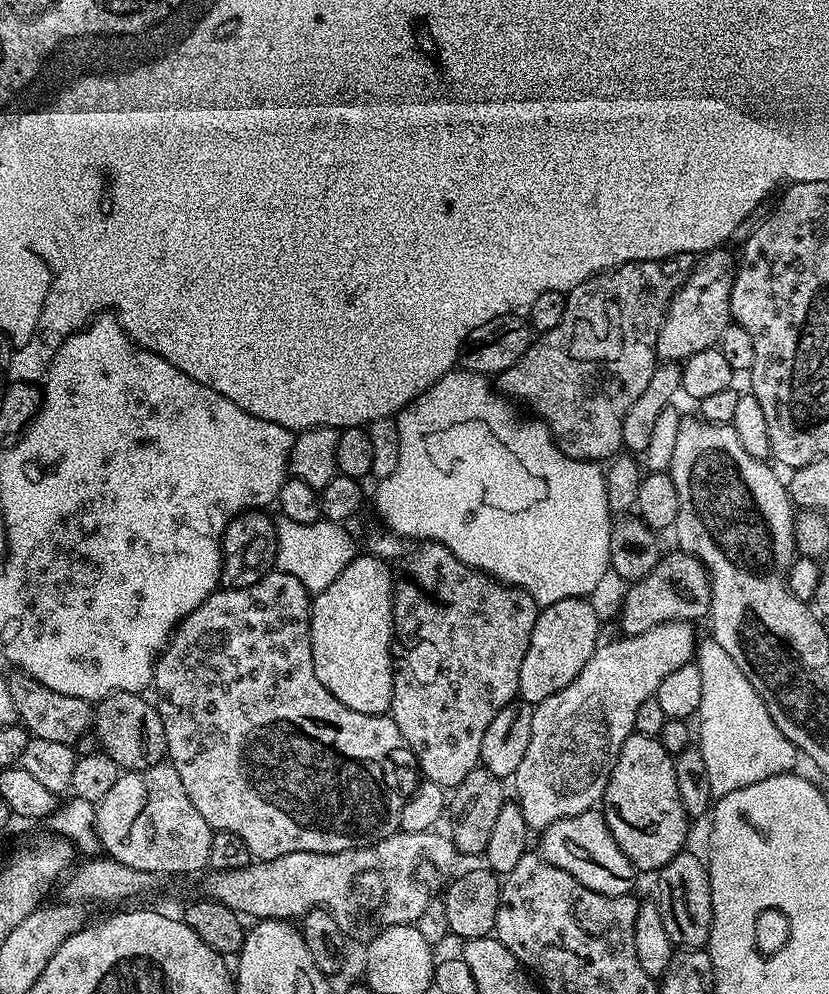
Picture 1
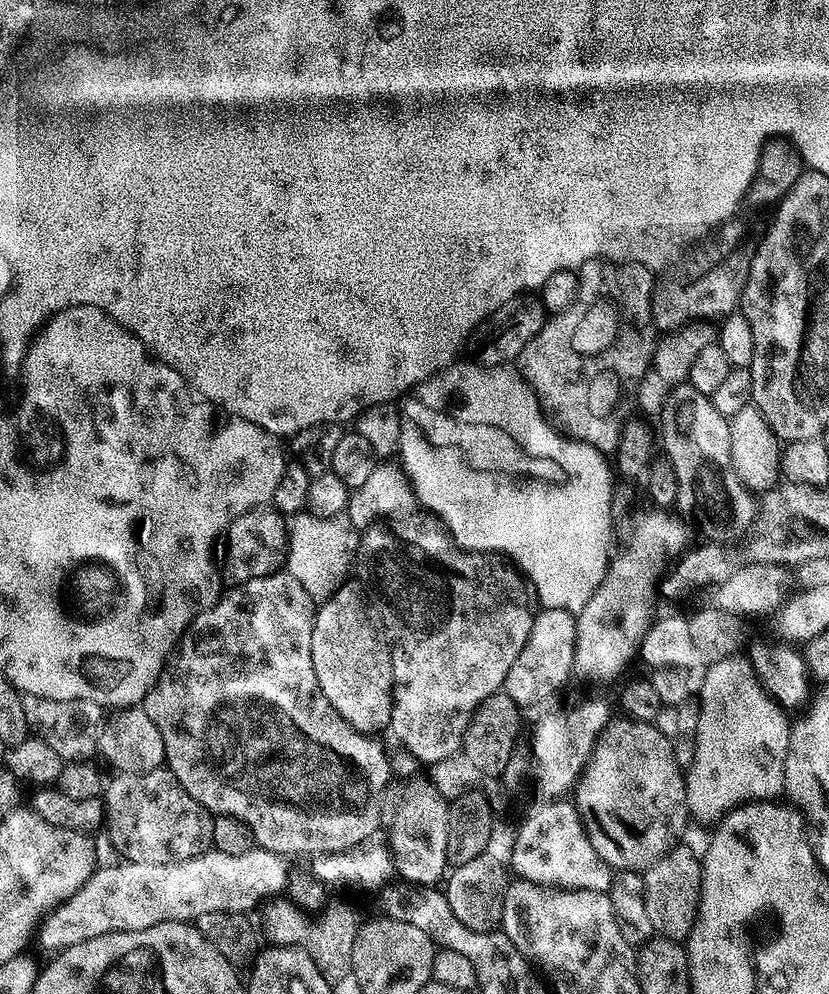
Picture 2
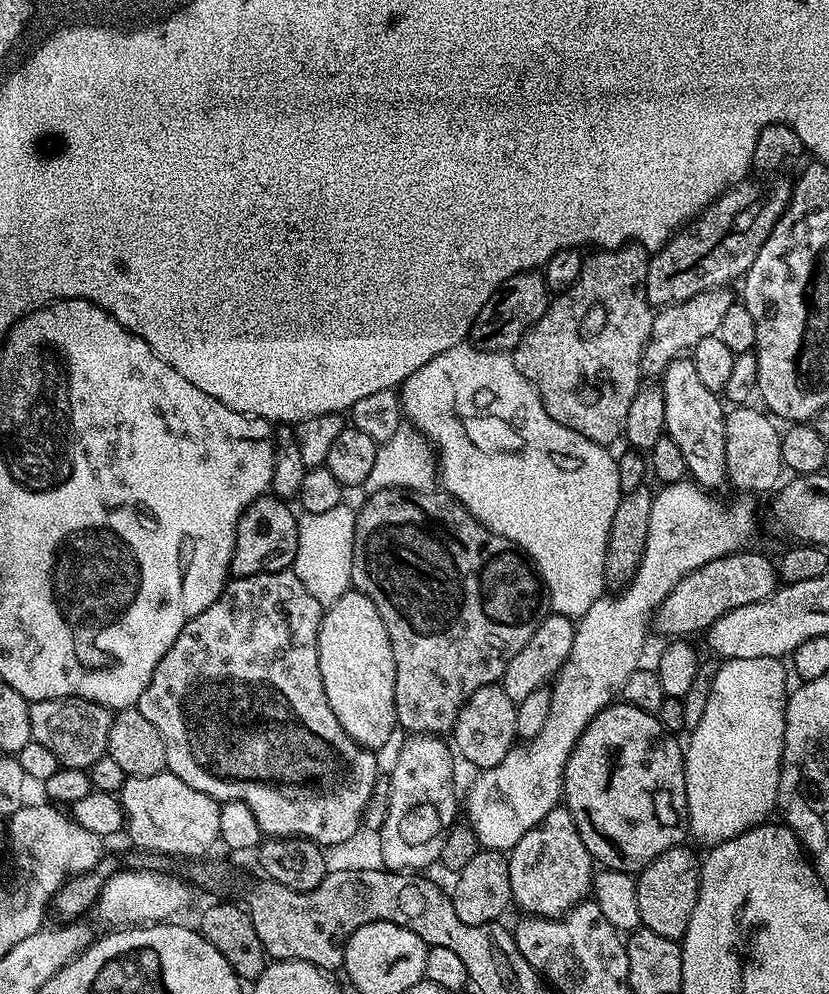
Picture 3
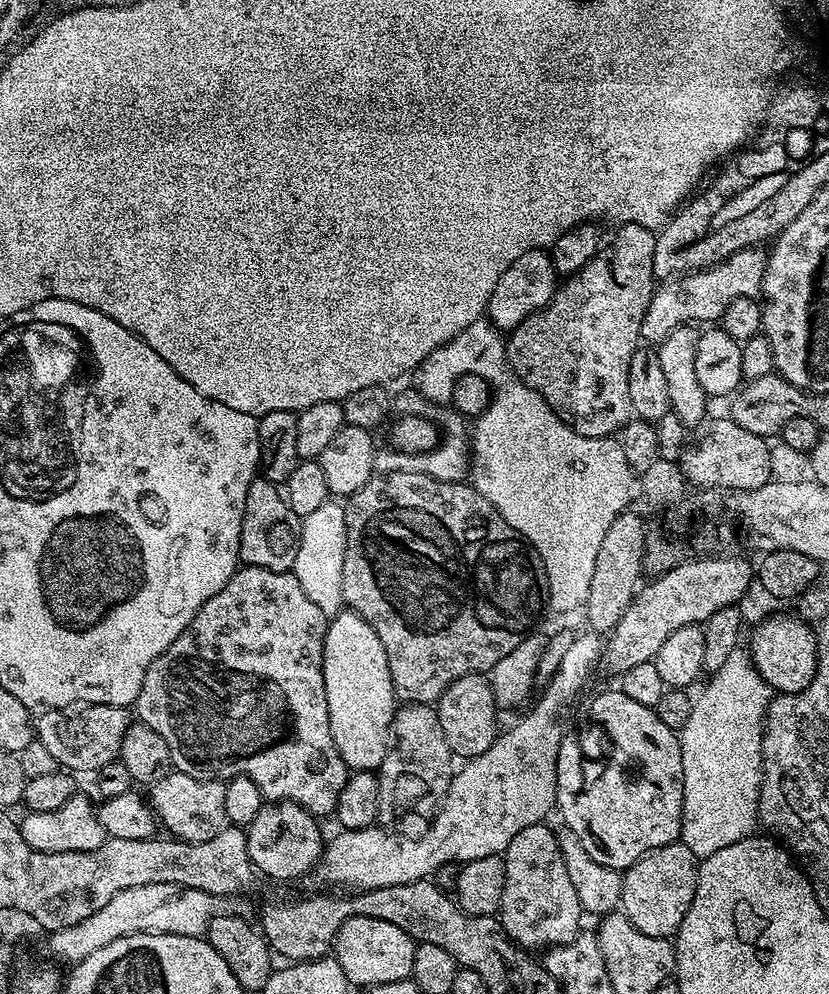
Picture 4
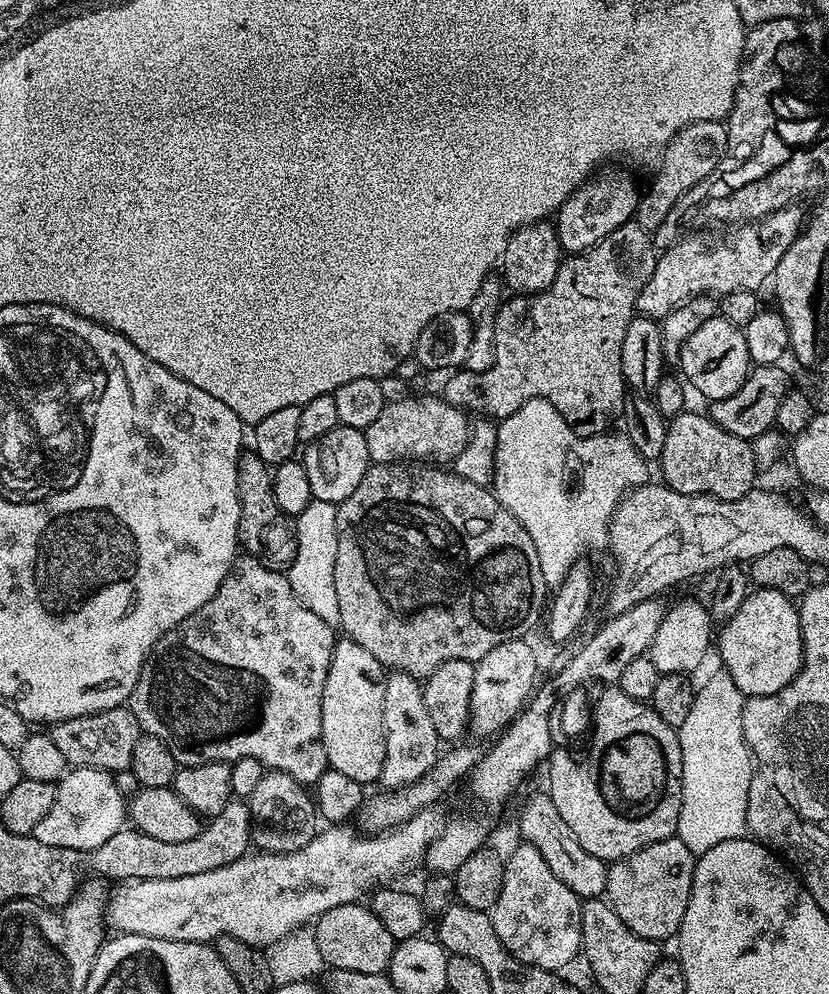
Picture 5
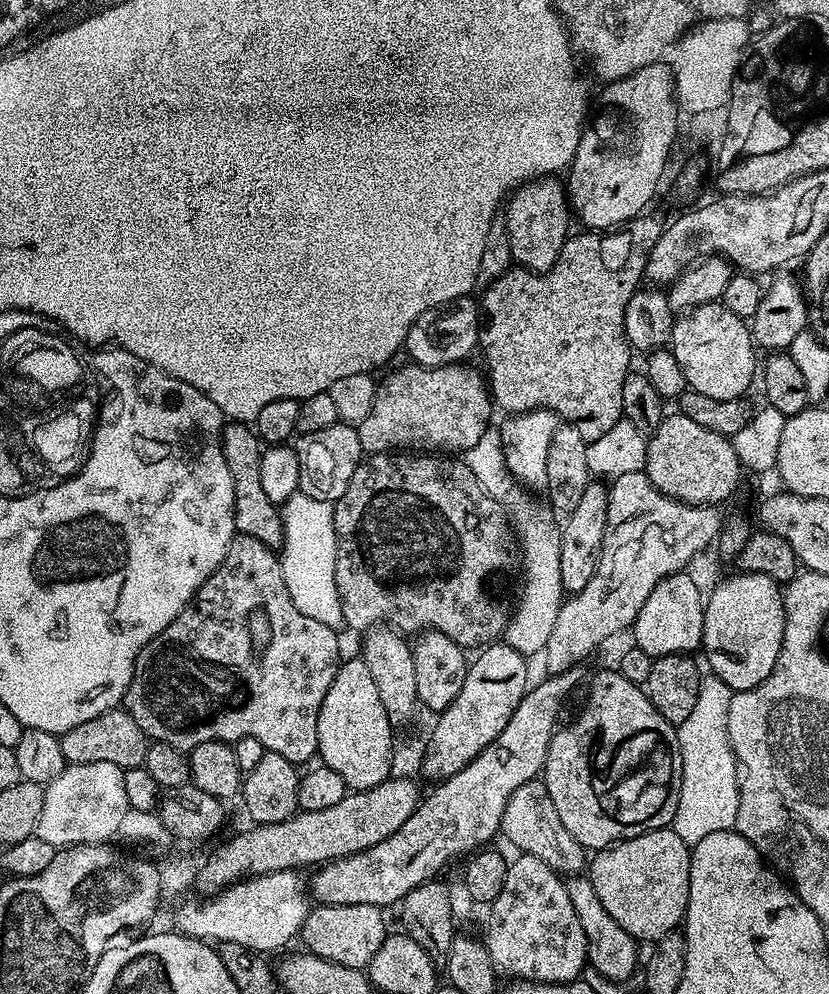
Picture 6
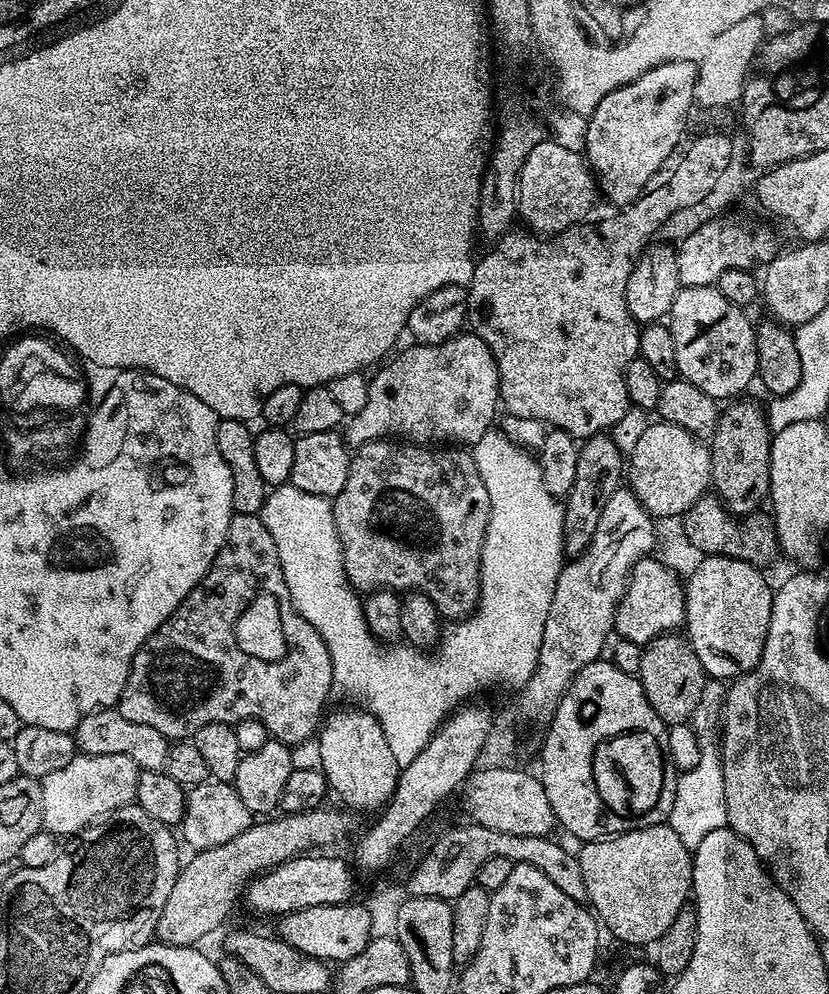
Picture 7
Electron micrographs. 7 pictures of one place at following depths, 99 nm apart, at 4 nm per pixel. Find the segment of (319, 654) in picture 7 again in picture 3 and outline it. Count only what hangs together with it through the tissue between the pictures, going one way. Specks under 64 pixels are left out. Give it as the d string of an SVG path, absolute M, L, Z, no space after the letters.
M295 571L267 572L266 574L237 576L229 579L223 590L218 594L218 598L214 602L210 602L210 606L206 606L206 610L202 610L202 614L190 618L190 622L186 622L186 626L182 626L178 638L174 638L174 646L170 646L170 650L166 650L166 654L162 654L162 662L158 662L146 690L142 690L142 698L138 707L142 718L148 719L154 725L154 730L158 730L158 734L162 734L162 746L166 746L167 771L173 772L178 778L182 778L182 782L186 782L186 786L194 786L194 790L202 790L202 794L210 794L210 798L221 802L226 800L246 802L246 806L250 806L250 814L254 814L261 833L265 837L301 836L304 840L313 840L315 844L329 846L328 844L344 844L356 831L361 831L366 802L370 802L370 794L376 785L378 773L376 773L377 753L363 748L358 742L354 742L354 738L350 738L350 734L346 734L346 730L342 730L342 722L338 722L338 718L334 718L334 710L330 710L330 702L326 698L326 690L322 686L322 670L318 662L318 634L320 633L320 620L324 617L324 613L325 609L318 602L318 598L314 598L314 594L310 594L310 590L306 590L306 586L302 586L302 582L296 576Z

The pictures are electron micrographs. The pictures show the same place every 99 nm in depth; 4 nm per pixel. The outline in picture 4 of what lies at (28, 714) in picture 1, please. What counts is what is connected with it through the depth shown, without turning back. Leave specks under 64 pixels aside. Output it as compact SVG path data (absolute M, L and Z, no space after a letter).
M70 704L66 708L50 708L41 711L41 716L37 715L34 720L34 736L42 742L42 746L46 746L46 750L56 760L57 765L61 769L67 770L73 774L81 774L80 772L88 772L88 774L95 774L95 772L102 766L106 766L106 762L114 762L120 754L120 747L122 746L122 738L126 738L126 730L134 723L134 716L128 708L119 708L118 706L110 706L109 704Z

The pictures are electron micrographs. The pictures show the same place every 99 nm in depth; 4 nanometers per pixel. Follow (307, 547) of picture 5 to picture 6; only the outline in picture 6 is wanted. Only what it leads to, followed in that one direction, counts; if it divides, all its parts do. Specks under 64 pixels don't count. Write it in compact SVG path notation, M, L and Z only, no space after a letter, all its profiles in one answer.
M302 491L294 493L280 508L280 521L284 524L284 552L281 551L279 557L286 590L290 590L294 606L298 606L306 618L339 629L344 624L344 615L340 609L338 586L334 582L336 531L332 510L332 504L310 498Z

